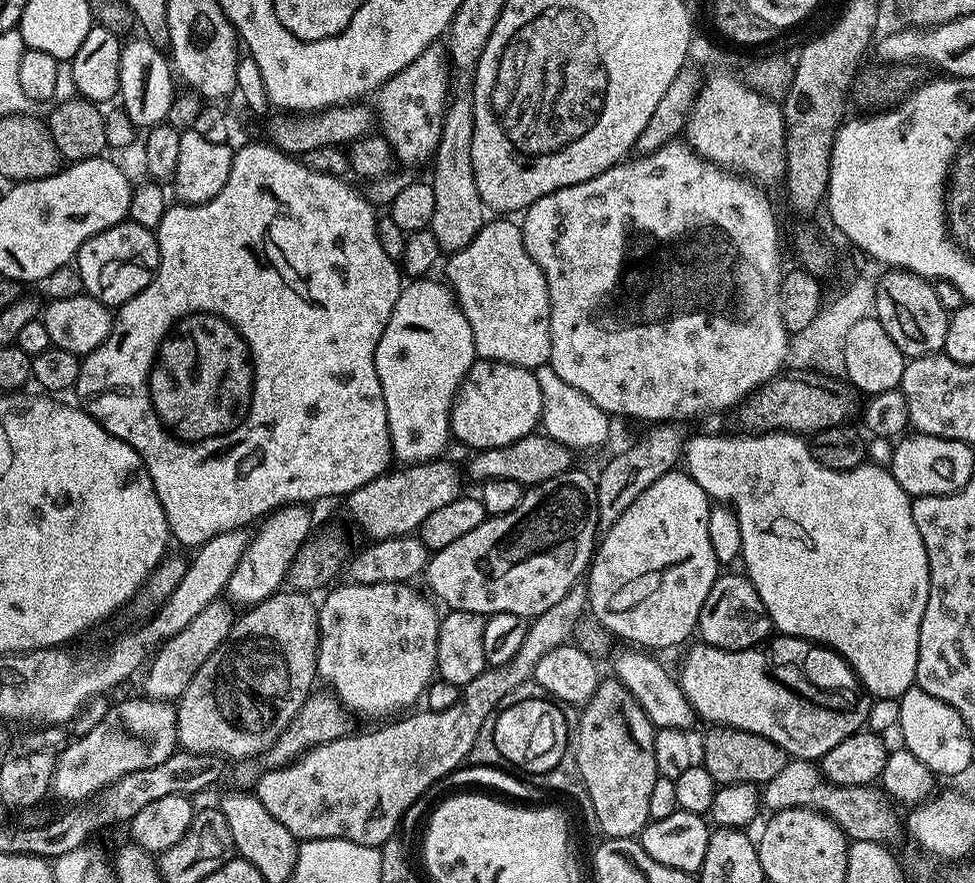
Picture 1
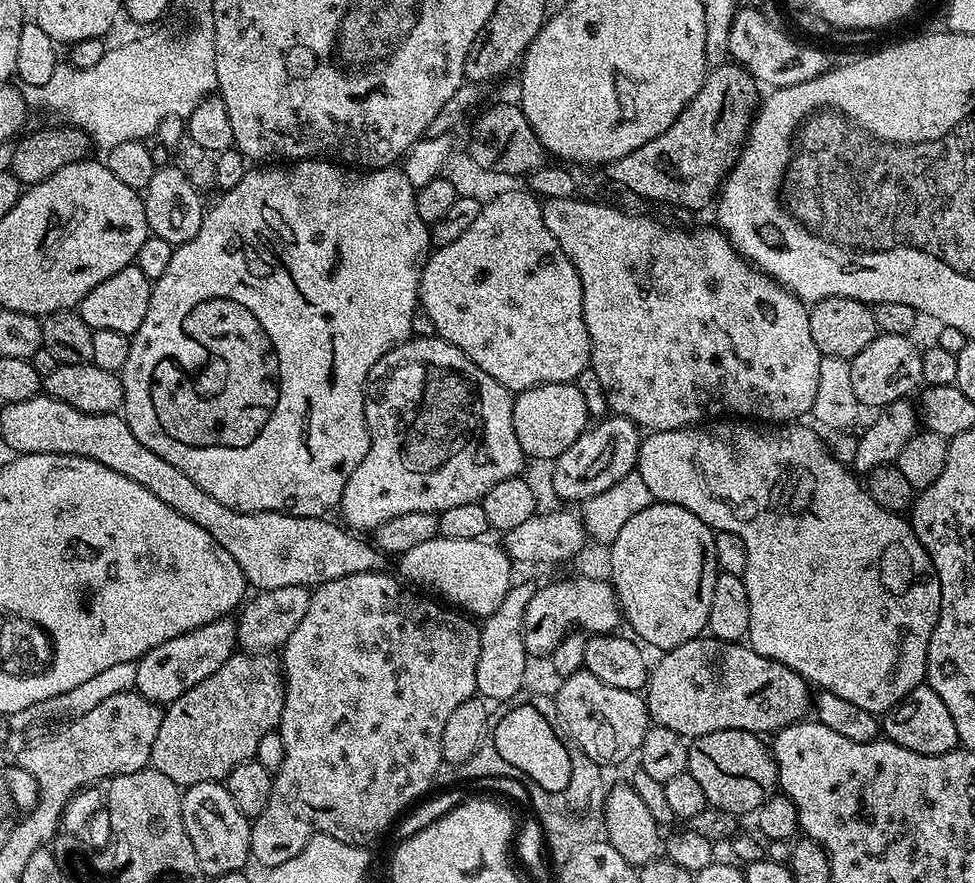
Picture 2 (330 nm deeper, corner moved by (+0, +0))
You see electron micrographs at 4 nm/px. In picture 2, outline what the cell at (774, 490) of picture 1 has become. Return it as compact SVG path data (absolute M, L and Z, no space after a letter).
M724 418L707 426L689 426L665 432L649 431L640 441L635 471L642 482L646 482L646 490L650 490L653 501L682 506L716 532L738 534L738 538L742 538L742 546L746 546L743 578L750 598L750 626L746 640L754 651L782 662L817 689L838 694L838 698L846 698L854 702L854 706L862 706L862 710L883 714L889 712L903 696L910 694L910 690L925 683L930 634L934 634L940 617L940 583L911 523L903 515L878 506L878 502L870 498L867 487L855 480L857 477L850 471L849 465L832 457L825 437L820 437L814 429L803 428L802 425L800 422L788 422L783 426L757 426L752 422Z

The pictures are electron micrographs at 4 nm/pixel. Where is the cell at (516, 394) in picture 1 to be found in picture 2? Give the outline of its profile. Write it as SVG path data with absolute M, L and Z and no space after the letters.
M572 382L566 384L540 384L537 388L527 388L525 392L515 393L512 401L512 417L514 418L514 434L518 434L518 446L522 446L525 457L532 459L533 456L536 460L547 460L547 462L553 462L558 459L562 452L575 442L575 440L585 432L585 429L587 429L590 424L590 417L586 410L586 398L582 398L582 390L578 390L575 383Z

